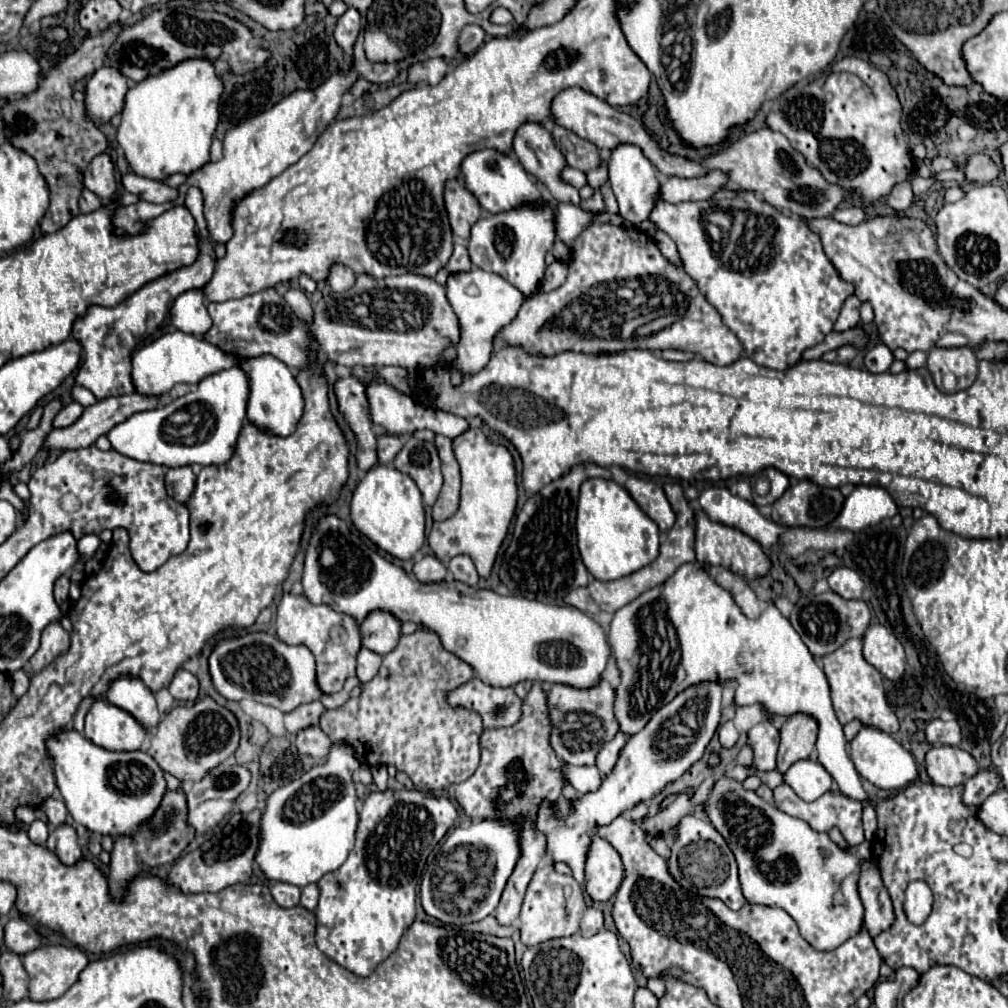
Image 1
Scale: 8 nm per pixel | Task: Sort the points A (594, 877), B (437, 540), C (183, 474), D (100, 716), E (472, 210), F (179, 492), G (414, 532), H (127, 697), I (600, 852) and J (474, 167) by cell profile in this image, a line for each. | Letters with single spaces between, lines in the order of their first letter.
A I
B
C F
D
E
G
H
J

